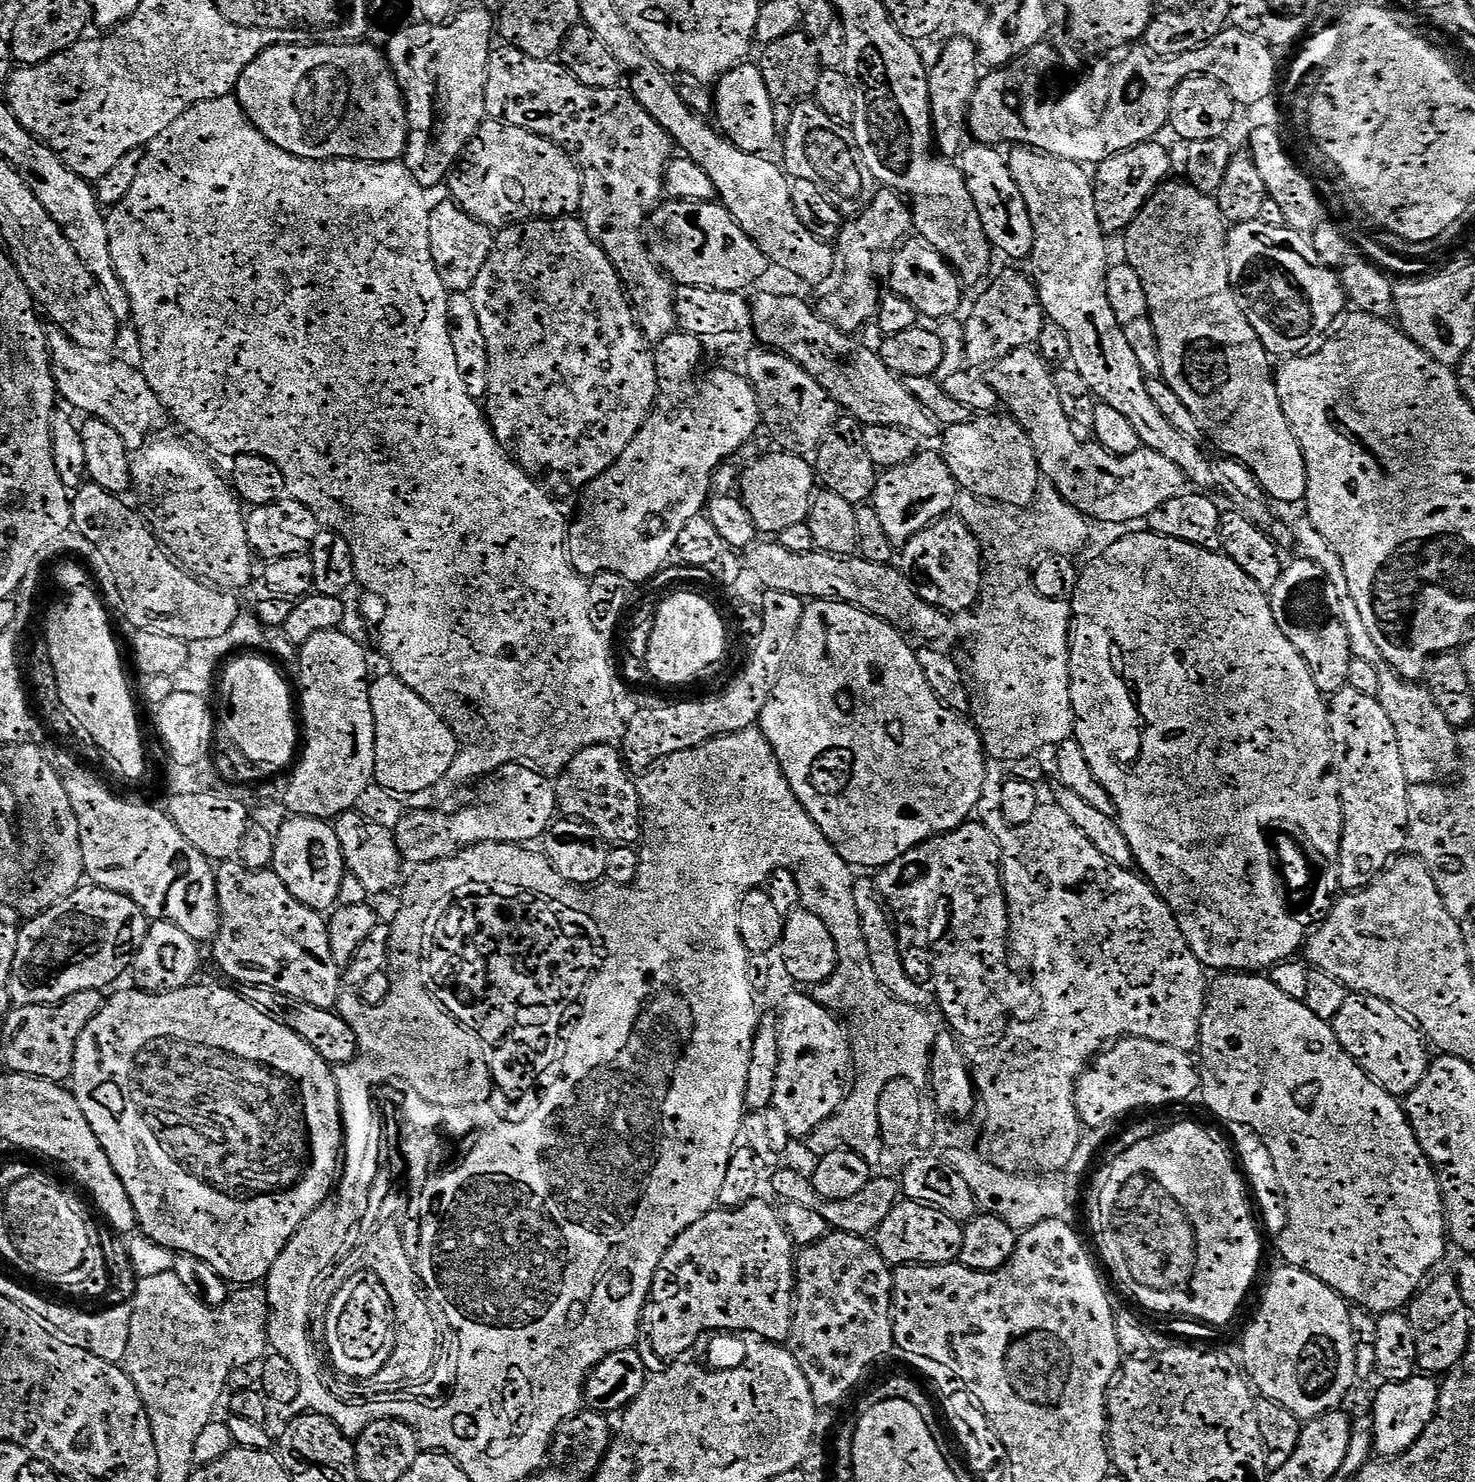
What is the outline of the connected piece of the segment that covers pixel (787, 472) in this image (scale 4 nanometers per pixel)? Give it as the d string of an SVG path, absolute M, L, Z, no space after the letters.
M772 450L769 456L754 461L745 470L744 477L740 480L740 489L738 489L746 510L750 512L750 518L754 518L757 533L760 534L764 534L764 532L779 534L782 530L786 530L786 526L798 526L805 523L812 509L812 502L817 491L818 477L815 467L805 457L793 456L791 452L783 450Z

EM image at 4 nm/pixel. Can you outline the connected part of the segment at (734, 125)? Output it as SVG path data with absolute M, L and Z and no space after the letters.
M755 63L737 64L726 75L715 81L714 116L715 119L720 119L719 131L744 152L768 154L775 144L777 147L778 117L773 109L770 94L766 90L766 82Z

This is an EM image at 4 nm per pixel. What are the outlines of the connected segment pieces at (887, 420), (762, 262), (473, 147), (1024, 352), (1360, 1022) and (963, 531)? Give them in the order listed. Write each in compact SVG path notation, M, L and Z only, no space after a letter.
M764 292L761 294L757 300L753 299L750 304L750 328L751 331L756 331L756 336L761 345L765 348L772 349L773 352L781 352L784 356L790 357L794 362L798 362L802 366L802 370L806 370L806 374L810 374L810 378L814 378L818 382L818 386L822 386L822 390L826 390L832 396L832 400L836 403L847 415L854 417L859 420L861 425L867 426L869 424L877 424L878 426L894 426L895 428L905 428L907 432L915 434L917 437L923 438L923 436L928 436L934 429L934 421L931 416L929 416L928 411L924 409L918 402L918 398L914 398L914 394L910 394L910 390L906 390L903 379L897 376L895 372L891 372L888 367L882 362L879 351L867 348L864 344L859 344L856 341L857 337L855 335L849 334L842 331L840 328L836 328L830 321L824 320L823 317L819 315L817 309L807 304L804 300L799 300L796 296L779 296L776 292Z
M665 199L652 209L646 225L646 243L652 259L673 285L685 288L713 288L727 292L744 292L756 284L770 269L768 255L738 226L738 222L719 202L707 200Z
M486 118L452 167L446 188L466 214L499 230L533 218L576 216L582 202L584 177L575 160L553 140Z
M1028 346L1018 348L1016 352L992 365L987 374L987 383L997 392L999 403L1009 408L1005 409L1013 420L1024 427L1024 433L1030 438L1036 451L1041 477L1052 484L1054 490L1058 490L1058 494L1062 494L1062 498L1070 502L1070 506L1074 506L1074 510L1087 516L1089 521L1097 525L1132 524L1135 520L1144 522L1150 514L1154 514L1154 510L1158 510L1158 506L1162 506L1162 502L1170 502L1170 498L1185 491L1184 475L1178 470L1178 466L1174 466L1174 462L1162 458L1162 454L1141 446L1129 456L1115 456L1096 443L1095 439L1084 440L1083 434L1080 433L1083 431L1072 423L1066 410L1062 410L1062 398L1058 398L1058 386L1054 386L1054 375L1050 371L1049 361L1045 360L1039 351Z
M1349 994L1346 1006L1342 1006L1342 1010L1336 1015L1334 1027L1338 1042L1355 1058L1359 1068L1377 1084L1381 1084L1391 1096L1406 1097L1428 1073L1429 1045L1419 1027L1382 998Z
M949 514L919 532L914 538L910 538L908 543L903 545L904 557L898 560L898 564L904 575L911 580L919 596L928 604L933 604L940 611L949 614L964 612L967 608L969 611L975 609L980 590L984 587L985 573L982 571L982 560L980 564L980 544L981 541L972 533L971 527L965 524L959 515Z

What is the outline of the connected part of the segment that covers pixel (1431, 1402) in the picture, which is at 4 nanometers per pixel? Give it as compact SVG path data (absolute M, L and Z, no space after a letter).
M1417 1374L1412 1379L1394 1384L1381 1383L1380 1393L1372 1404L1370 1417L1373 1420L1375 1455L1380 1458L1403 1456L1418 1442L1428 1429L1428 1423L1436 1417L1436 1403L1440 1401L1440 1384L1431 1375Z

